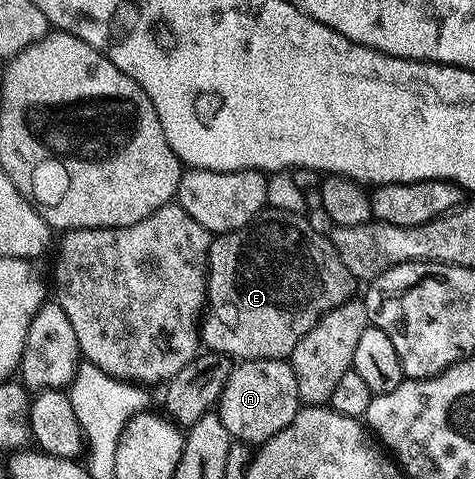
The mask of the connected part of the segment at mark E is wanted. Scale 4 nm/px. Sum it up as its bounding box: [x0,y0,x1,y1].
[201,208,357,361]

